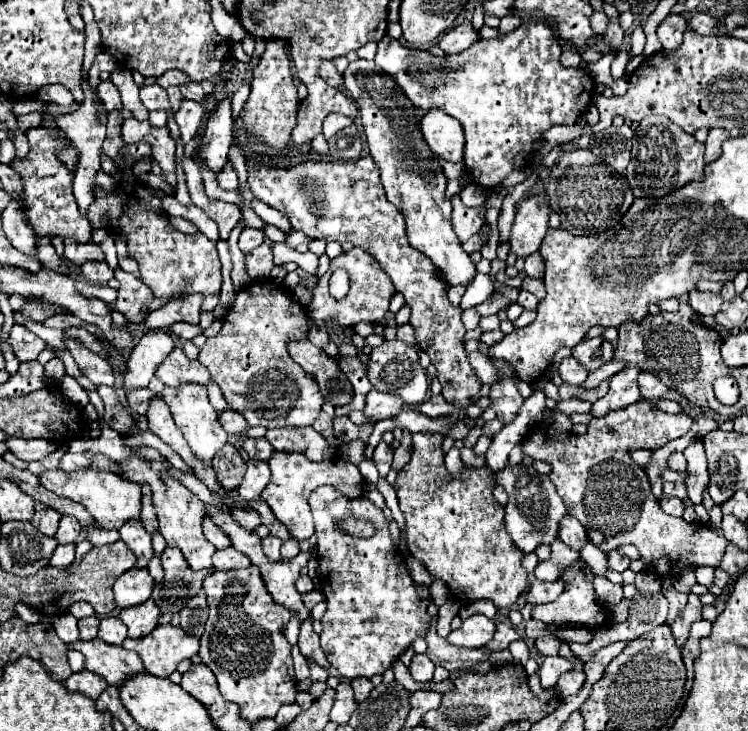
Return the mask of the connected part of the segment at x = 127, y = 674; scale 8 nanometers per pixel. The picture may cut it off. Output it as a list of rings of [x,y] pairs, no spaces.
[[[100,638],[90,642],[78,640],[70,644],[70,650],[78,650],[86,656],[86,670],[102,676],[110,686],[122,686],[122,682],[134,678],[136,674],[146,674],[138,654],[124,650],[122,646],[110,646]]]

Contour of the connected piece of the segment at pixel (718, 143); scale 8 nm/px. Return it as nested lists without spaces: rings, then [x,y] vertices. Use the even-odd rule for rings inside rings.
[[[712,128],[710,134],[708,134],[708,140],[706,140],[706,154],[704,154],[704,160],[706,162],[714,162],[720,158],[722,154],[722,142],[730,136],[728,130],[722,130],[722,128]]]

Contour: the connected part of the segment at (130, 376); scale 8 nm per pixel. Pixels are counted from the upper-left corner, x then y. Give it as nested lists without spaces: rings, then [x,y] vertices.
[[[166,328],[148,330],[138,340],[136,348],[128,358],[128,364],[124,370],[124,390],[130,392],[136,388],[146,388],[156,368],[170,354],[172,348],[174,348],[172,334],[166,332]]]

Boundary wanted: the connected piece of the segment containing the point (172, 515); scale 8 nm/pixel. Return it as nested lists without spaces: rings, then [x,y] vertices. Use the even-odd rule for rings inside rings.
[[[130,454],[128,460],[118,462],[118,474],[136,482],[136,484],[150,484],[152,488],[152,504],[158,514],[160,534],[168,542],[168,546],[178,546],[182,554],[186,556],[192,570],[212,570],[212,554],[216,548],[206,540],[202,532],[202,520],[206,518],[206,510],[202,510],[202,502],[196,494],[192,494],[190,488],[186,488],[180,480],[172,478],[168,474],[168,462],[162,460],[146,460],[138,454]]]

